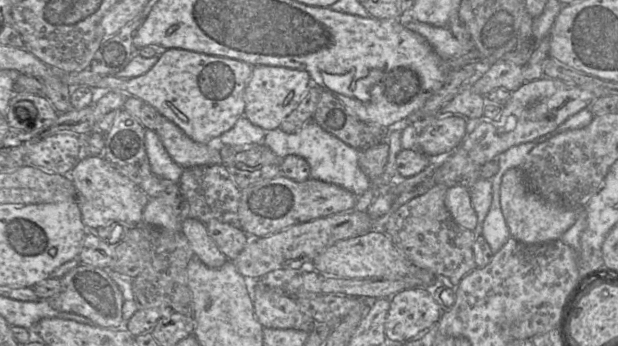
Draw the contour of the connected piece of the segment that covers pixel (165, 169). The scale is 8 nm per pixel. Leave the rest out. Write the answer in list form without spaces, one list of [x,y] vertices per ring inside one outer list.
[[[152,129],[145,130],[145,148],[153,174],[178,184],[184,169],[171,159],[159,136]]]

